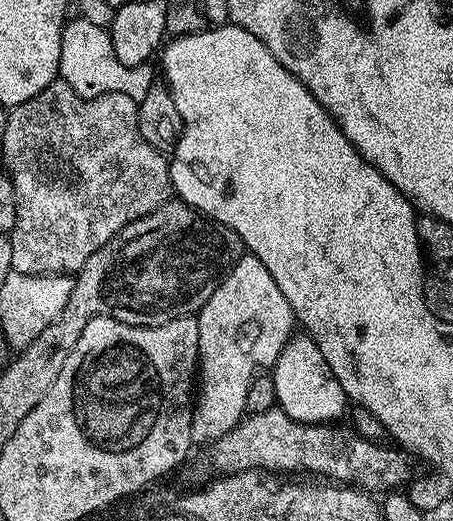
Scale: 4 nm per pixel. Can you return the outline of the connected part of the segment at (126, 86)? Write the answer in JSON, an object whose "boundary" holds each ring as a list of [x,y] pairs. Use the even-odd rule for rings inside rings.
{"boundary":[[[75,16],[63,27],[61,36],[61,60],[59,61],[59,78],[77,92],[82,98],[96,98],[102,94],[121,92],[134,102],[145,100],[145,92],[156,85],[157,78],[150,65],[126,66],[117,58],[107,30],[89,24],[89,20]]]}

